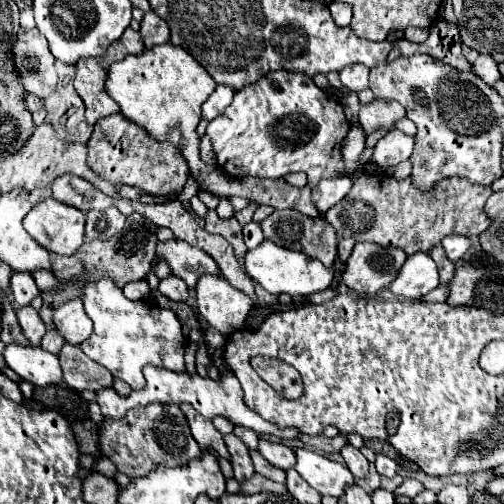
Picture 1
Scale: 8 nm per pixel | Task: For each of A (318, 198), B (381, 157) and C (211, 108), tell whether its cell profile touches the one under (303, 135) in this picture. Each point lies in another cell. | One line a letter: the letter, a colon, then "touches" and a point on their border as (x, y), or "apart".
A: touches (326, 178)
B: apart
C: touches (225, 107)

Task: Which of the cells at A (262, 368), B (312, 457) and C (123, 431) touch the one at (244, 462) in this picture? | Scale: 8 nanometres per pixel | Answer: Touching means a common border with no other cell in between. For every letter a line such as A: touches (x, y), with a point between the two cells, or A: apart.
A: apart
B: apart
C: apart

